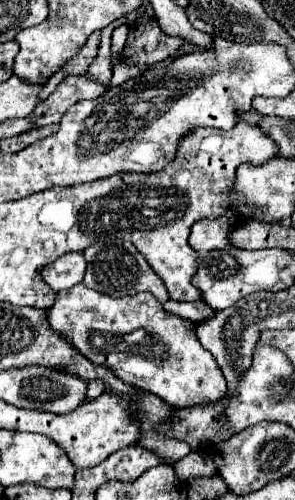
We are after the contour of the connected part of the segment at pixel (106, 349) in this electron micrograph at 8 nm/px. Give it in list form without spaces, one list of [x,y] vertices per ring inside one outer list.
[[[78,283],[72,289],[56,293],[54,305],[46,309],[46,319],[50,329],[66,339],[74,349],[78,349],[88,361],[92,361],[94,365],[104,365],[124,383],[154,393],[176,409],[210,405],[226,395],[226,381],[222,377],[222,371],[216,365],[214,357],[200,345],[196,337],[196,325],[178,315],[166,313],[162,309],[162,303],[158,303],[152,293],[136,293],[132,297],[112,299],[94,289],[88,289],[84,283]]]

